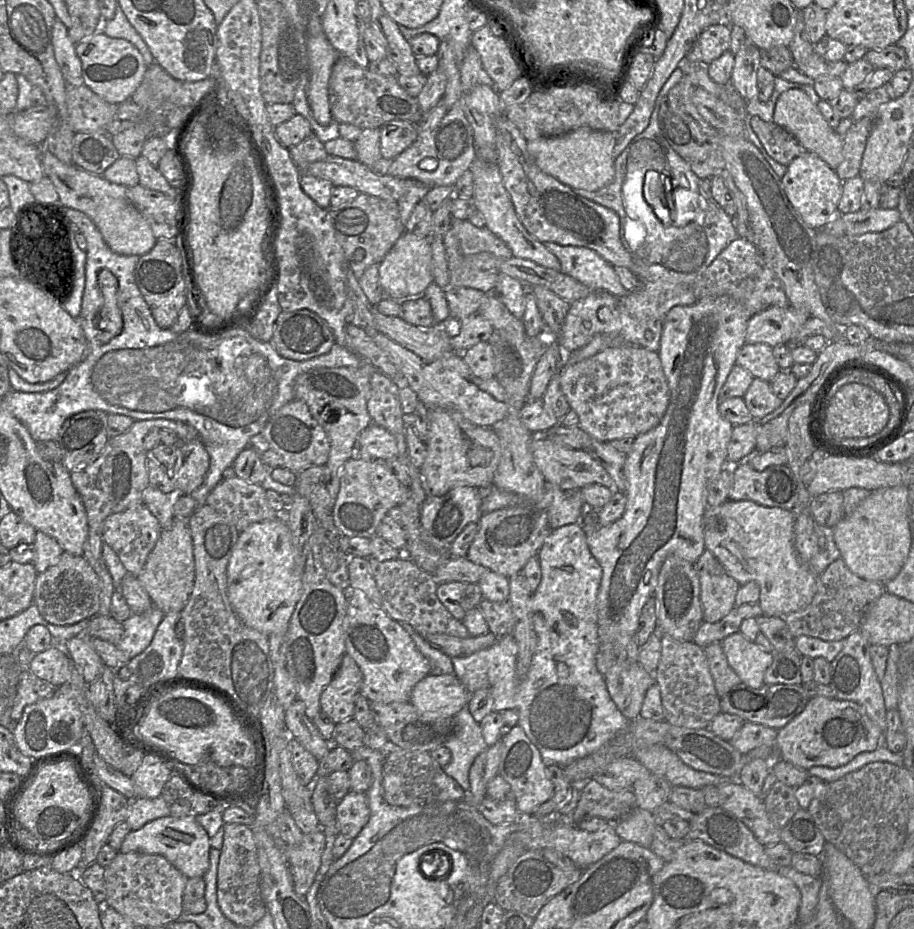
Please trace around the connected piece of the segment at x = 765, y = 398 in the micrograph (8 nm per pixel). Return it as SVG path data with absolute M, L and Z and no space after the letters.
M755 377L742 398L754 420L760 420L770 414L783 401L773 393L769 382Z

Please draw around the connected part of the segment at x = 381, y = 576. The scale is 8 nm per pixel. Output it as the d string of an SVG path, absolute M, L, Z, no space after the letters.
M406 558L379 561L368 559L368 566L382 595L381 608L395 620L409 624L421 636L447 634L466 638L470 634L464 624L456 619L437 597L438 583L432 575L421 570L413 561Z

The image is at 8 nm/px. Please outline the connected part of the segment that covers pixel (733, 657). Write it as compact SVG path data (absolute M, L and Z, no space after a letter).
M740 632L727 636L720 645L729 666L743 683L751 688L765 685L763 678L773 661L773 652L765 651L755 641L748 640Z

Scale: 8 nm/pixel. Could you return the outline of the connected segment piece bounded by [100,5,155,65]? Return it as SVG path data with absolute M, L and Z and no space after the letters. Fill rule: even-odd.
M119 5L116 7L114 17L111 20L103 21L100 30L110 38L125 39L133 44L139 50L147 65L155 62L155 59L147 44L129 23Z

